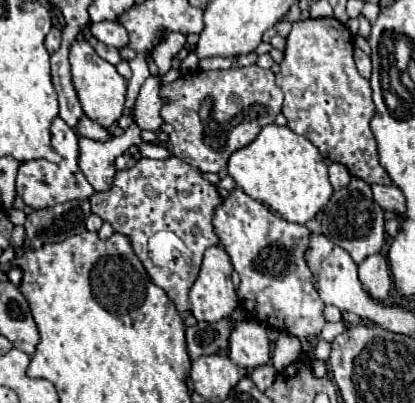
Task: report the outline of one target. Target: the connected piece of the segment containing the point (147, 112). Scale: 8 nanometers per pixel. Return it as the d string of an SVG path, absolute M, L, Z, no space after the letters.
M150 76L140 88L140 94L136 98L136 112L134 112L134 120L138 122L140 130L158 132L162 126L160 108L166 100L162 100L158 94L160 86L162 86L160 76Z

